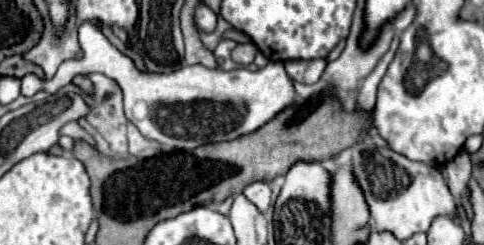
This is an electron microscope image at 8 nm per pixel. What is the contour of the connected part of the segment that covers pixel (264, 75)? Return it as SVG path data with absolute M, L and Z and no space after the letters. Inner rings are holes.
M81 22L77 32L79 32L79 46L83 48L85 56L81 60L63 62L59 66L57 74L51 80L39 80L35 74L27 74L21 80L21 92L25 96L33 96L37 90L45 90L49 94L55 94L59 88L67 86L71 82L71 78L77 76L77 74L101 72L101 74L113 78L121 86L123 98L125 98L125 116L127 116L127 120L133 122L145 138L155 140L159 144L169 144L169 146L179 148L179 150L193 150L193 148L203 146L203 144L227 142L227 140L235 140L239 136L251 134L251 132L259 130L263 124L267 124L273 116L277 116L279 112L283 112L285 108L295 104L293 80L287 76L283 62L269 62L265 68L259 68L259 70L235 68L231 72L223 72L219 68L211 70L211 68L205 68L201 64L185 66L185 68L181 68L177 72L139 72L135 62L129 56L125 56L123 52L119 52L111 44L97 24Z

